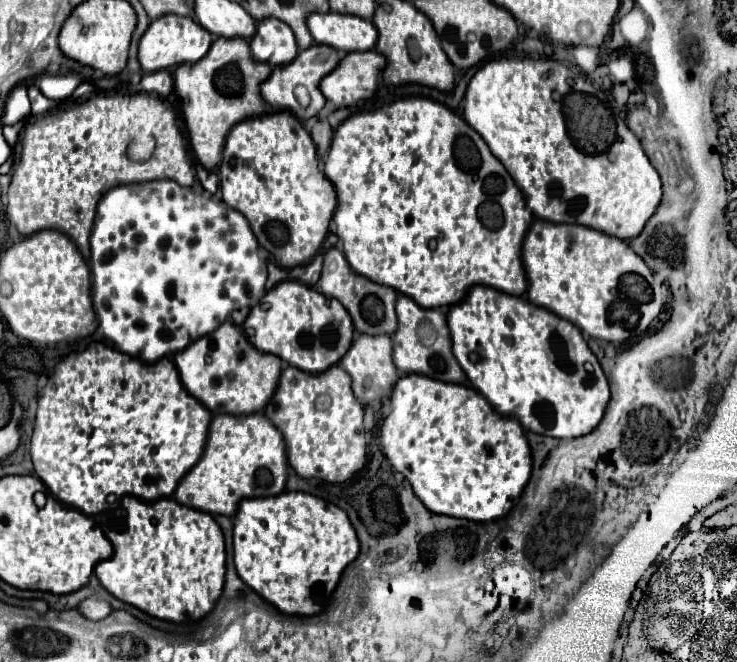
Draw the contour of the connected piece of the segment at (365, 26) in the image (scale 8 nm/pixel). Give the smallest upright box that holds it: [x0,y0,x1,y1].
[307,12,377,52]

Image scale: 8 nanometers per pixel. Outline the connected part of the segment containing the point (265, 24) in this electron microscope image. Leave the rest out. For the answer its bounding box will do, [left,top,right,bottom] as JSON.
[249,18,297,66]

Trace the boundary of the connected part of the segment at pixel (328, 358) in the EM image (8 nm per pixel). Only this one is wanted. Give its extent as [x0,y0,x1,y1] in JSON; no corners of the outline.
[243,280,353,374]

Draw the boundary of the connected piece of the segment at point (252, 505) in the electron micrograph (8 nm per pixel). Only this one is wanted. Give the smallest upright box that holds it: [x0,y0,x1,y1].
[233,492,359,616]

